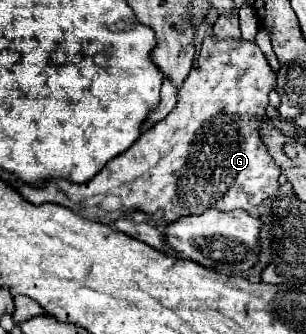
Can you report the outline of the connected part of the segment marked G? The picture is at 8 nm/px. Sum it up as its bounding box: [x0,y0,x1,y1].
[16,36,280,228]

